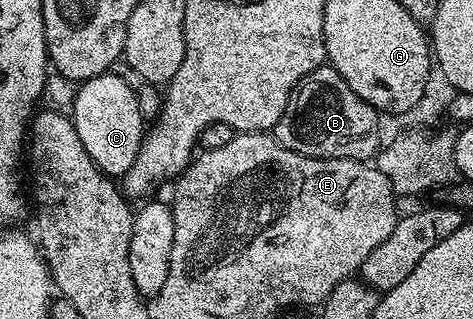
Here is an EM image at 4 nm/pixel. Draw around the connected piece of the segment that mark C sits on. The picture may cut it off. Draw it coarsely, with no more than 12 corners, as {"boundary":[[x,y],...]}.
{"boundary":[[80,81],[71,119],[98,170],[123,178],[147,131],[134,85]]}

